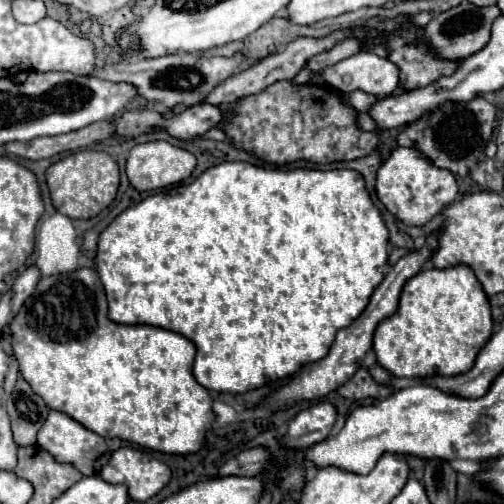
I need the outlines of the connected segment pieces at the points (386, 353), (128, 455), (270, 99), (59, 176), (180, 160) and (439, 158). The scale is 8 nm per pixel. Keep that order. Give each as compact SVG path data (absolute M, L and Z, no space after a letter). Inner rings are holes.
M453 266L449 270L431 268L421 270L405 284L399 310L393 316L385 318L375 330L373 350L377 354L377 362L397 378L425 380L431 376L457 376L471 370L477 352L491 338L491 332L493 332L491 306L473 270L469 270L469 266Z
M123 446L113 452L111 460L103 466L101 478L111 484L125 484L133 500L149 500L171 480L171 470L161 460Z
M275 82L259 94L245 96L233 106L233 116L223 124L231 144L251 150L267 164L285 166L295 160L331 164L369 156L379 146L377 132L365 132L357 124L359 112L343 102L343 94L333 86Z
M77 150L71 152L67 158L55 162L47 168L47 186L51 190L51 198L55 208L69 216L87 220L97 216L101 210L105 210L117 196L119 188L119 166L107 152L95 152L95 150Z
M153 140L153 142L145 142L145 144L137 144L131 150L131 156L127 158L127 176L133 188L145 192L145 190L157 190L157 188L165 188L177 182L183 182L191 176L191 172L197 166L197 158L179 146L173 146L171 142L165 140Z
M475 98L467 104L445 104L435 112L425 114L409 128L405 128L397 142L399 146L409 146L421 150L435 166L451 170L455 176L467 176L473 164L483 158L485 144L491 140L495 124L495 106L485 98Z

